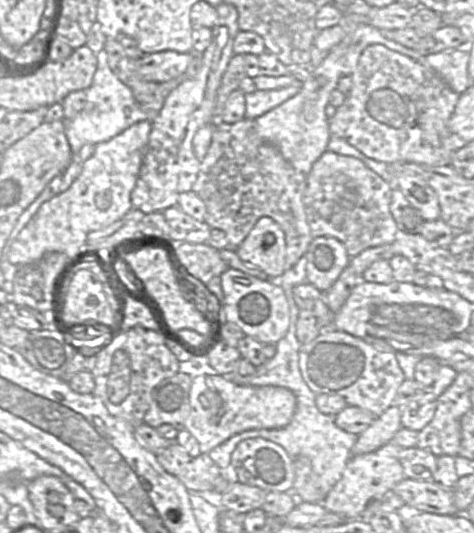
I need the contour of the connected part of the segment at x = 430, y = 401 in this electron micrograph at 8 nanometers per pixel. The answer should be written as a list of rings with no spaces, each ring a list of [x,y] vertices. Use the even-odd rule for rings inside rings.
[[[425,392],[415,397],[402,408],[401,425],[414,431],[421,431],[434,417],[437,408],[437,396]]]

